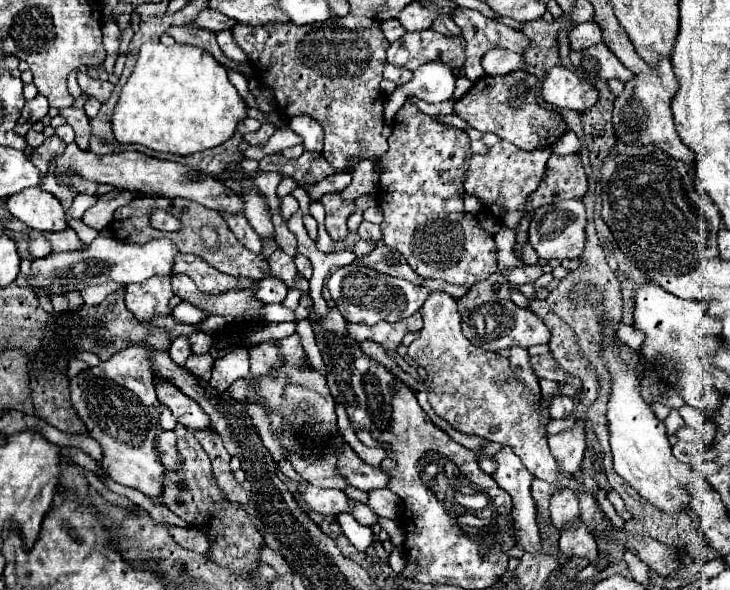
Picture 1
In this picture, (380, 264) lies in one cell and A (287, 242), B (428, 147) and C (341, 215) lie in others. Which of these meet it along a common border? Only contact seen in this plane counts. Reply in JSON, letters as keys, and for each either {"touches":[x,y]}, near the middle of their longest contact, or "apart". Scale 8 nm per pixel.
{"A":"apart","B":{"touches":[404,259]},"C":"apart"}

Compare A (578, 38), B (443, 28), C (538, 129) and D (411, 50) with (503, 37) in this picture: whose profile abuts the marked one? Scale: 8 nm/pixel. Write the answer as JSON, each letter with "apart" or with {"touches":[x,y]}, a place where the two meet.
{"A":"apart","B":{"touches":[457,25]},"C":{"touches":[478,78]},"D":{"touches":[464,52]}}

